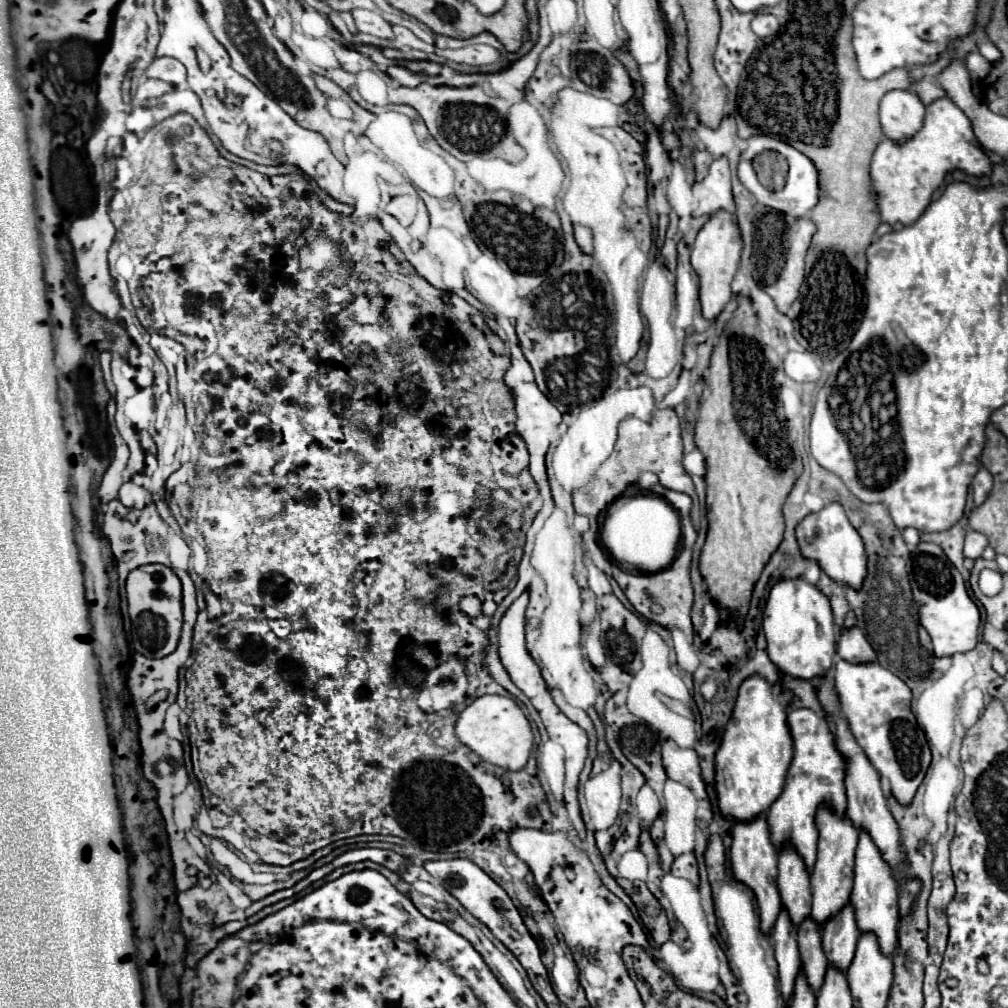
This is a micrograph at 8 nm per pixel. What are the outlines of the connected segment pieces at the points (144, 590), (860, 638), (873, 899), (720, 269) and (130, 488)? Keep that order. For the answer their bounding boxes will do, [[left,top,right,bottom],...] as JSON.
[[128,564,182,658],[836,626,876,662],[850,830,900,954],[692,212,742,318],[118,482,152,508]]

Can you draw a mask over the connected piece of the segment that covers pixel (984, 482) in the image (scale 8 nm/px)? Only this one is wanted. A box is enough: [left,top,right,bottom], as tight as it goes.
[972,466,992,506]

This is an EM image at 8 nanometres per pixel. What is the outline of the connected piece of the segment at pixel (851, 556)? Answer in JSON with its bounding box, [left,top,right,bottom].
[796,504,866,588]

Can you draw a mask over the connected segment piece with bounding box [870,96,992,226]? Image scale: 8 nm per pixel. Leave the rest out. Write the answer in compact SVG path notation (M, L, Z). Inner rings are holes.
M946 96L932 102L926 108L922 130L912 140L898 146L892 140L884 138L874 152L870 172L878 196L882 222L886 224L902 222L904 226L914 224L930 204L930 196L942 184L946 172L964 170L968 174L982 176L990 174L990 166L992 162L980 150L968 116Z

